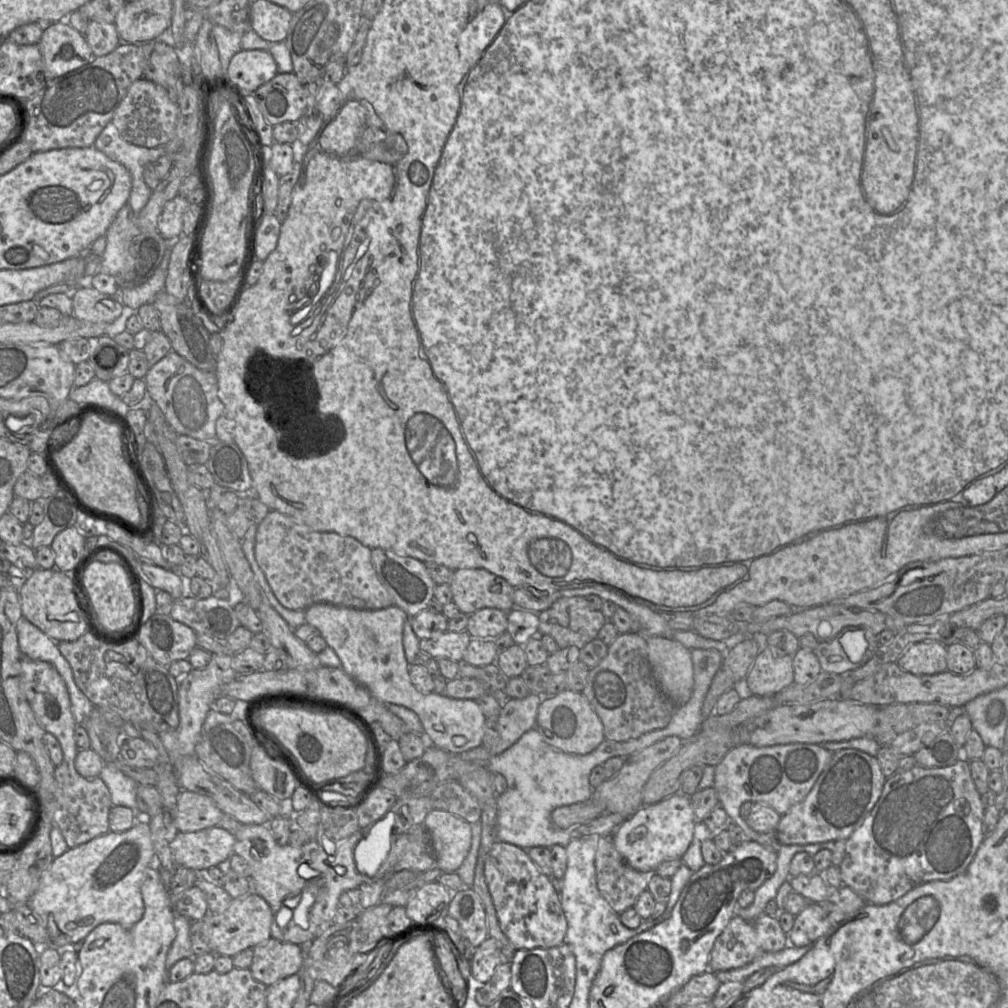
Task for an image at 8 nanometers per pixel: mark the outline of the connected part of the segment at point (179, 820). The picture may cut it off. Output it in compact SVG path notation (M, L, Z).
M181 790L177 798L174 823L179 832L196 832L217 826L223 812L202 794Z

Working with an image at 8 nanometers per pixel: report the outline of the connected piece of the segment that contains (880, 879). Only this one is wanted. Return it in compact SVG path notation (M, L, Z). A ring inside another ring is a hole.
M958 760L953 765L944 768L924 768L916 764L907 771L895 772L890 777L886 778L879 800L871 812L866 816L861 826L846 840L845 856L839 866L843 884L847 885L860 895L866 903L884 905L897 900L920 884L934 880L949 880L964 872L972 862L985 837L985 808L981 801L981 794L978 792L973 782L969 762L970 761L968 760Z

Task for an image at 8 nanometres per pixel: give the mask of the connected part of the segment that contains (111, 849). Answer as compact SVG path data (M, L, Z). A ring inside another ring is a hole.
M139 818L132 828L124 832L108 832L104 835L98 836L87 843L81 844L75 848L68 849L61 856L54 858L48 869L44 872L39 887L27 902L28 906L34 911L40 918L40 924L45 931L45 946L39 947L51 947L58 948L67 944L81 943L87 935L98 925L102 923L117 923L122 927L129 929L139 922L145 912L144 902L141 894L141 885L144 879L145 870L155 863L154 846L151 838L150 827L148 821Z

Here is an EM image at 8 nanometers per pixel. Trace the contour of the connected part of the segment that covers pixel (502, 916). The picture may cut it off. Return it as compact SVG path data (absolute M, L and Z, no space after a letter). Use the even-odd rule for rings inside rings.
M497 841L487 854L484 874L501 930L516 950L552 948L565 943L567 921L561 908L560 893L532 861L527 850Z

